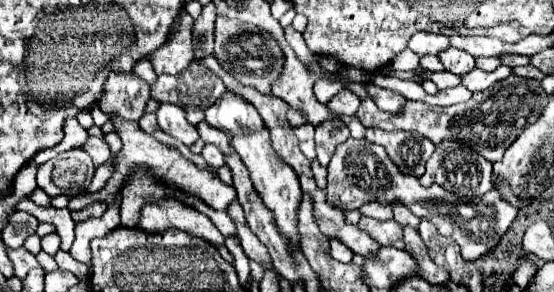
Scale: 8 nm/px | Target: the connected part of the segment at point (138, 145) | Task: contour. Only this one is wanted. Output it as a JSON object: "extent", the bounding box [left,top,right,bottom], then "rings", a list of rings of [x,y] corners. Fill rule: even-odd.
{"extent":[69,117,237,211],"rings":[[[113,117],[111,121],[115,123],[115,131],[117,131],[117,135],[119,135],[121,141],[123,141],[123,149],[119,151],[119,155],[117,155],[117,159],[115,159],[115,173],[113,173],[111,181],[105,185],[103,191],[95,193],[95,195],[77,195],[77,197],[73,197],[71,203],[69,203],[69,209],[71,209],[71,211],[83,209],[83,207],[89,205],[91,201],[101,201],[101,203],[113,205],[113,203],[115,203],[115,197],[121,195],[121,191],[123,191],[125,185],[127,185],[127,175],[131,173],[131,167],[143,167],[143,169],[147,169],[153,177],[157,177],[157,179],[161,181],[161,185],[165,185],[165,187],[169,187],[169,189],[185,191],[185,193],[189,193],[189,195],[195,195],[197,199],[201,199],[205,205],[209,205],[209,207],[213,207],[213,209],[227,211],[229,205],[237,199],[235,187],[221,183],[221,181],[217,179],[217,175],[213,175],[211,171],[201,169],[201,167],[197,167],[193,161],[185,159],[175,147],[169,147],[169,145],[165,145],[165,143],[159,143],[155,137],[143,133],[137,123],[121,121],[121,119],[117,119],[117,117]]]}

